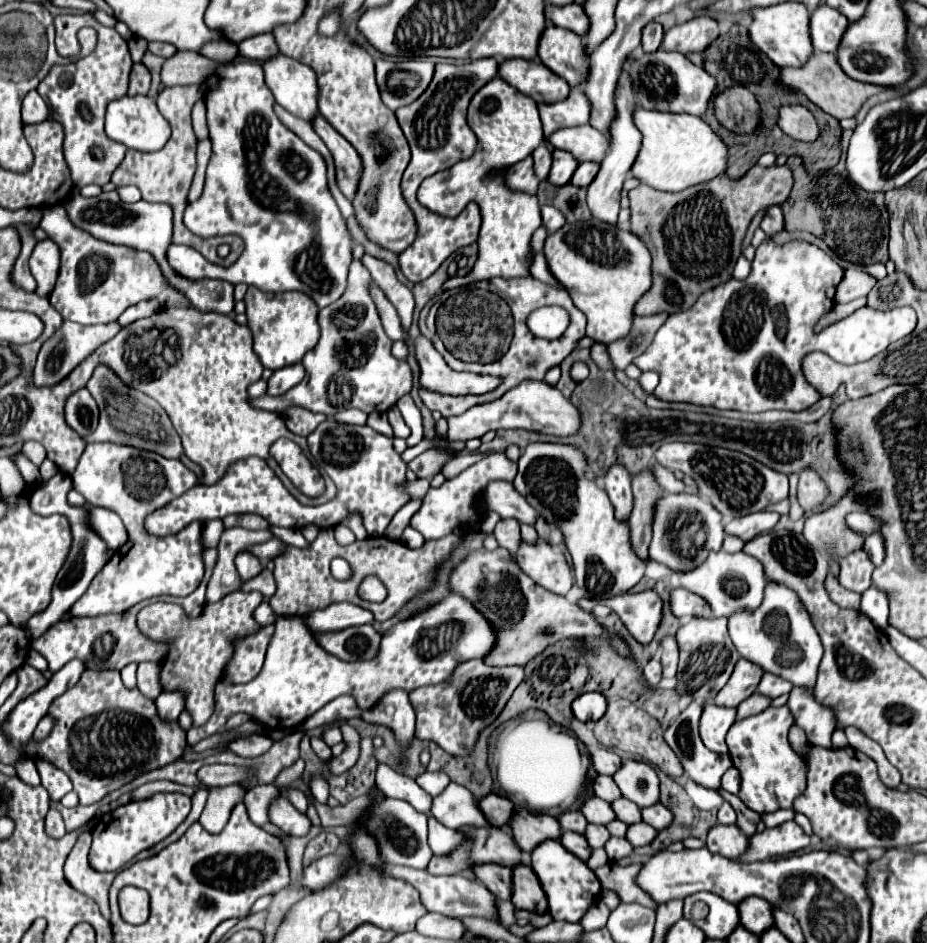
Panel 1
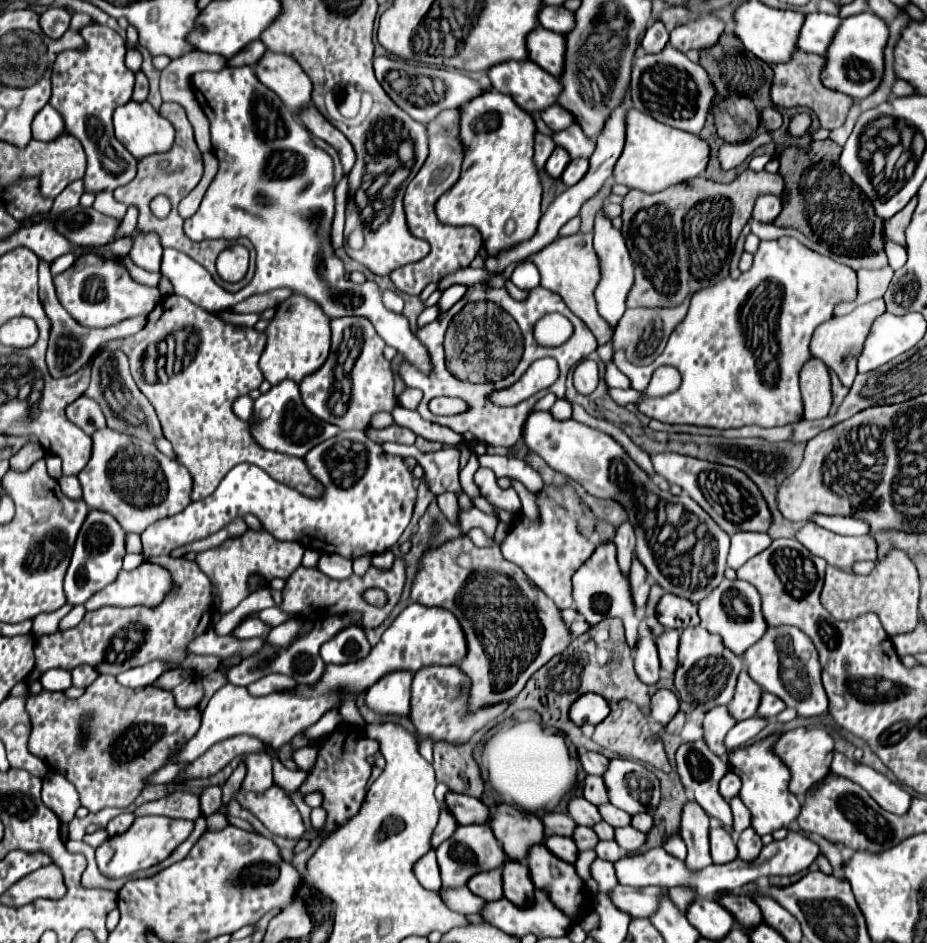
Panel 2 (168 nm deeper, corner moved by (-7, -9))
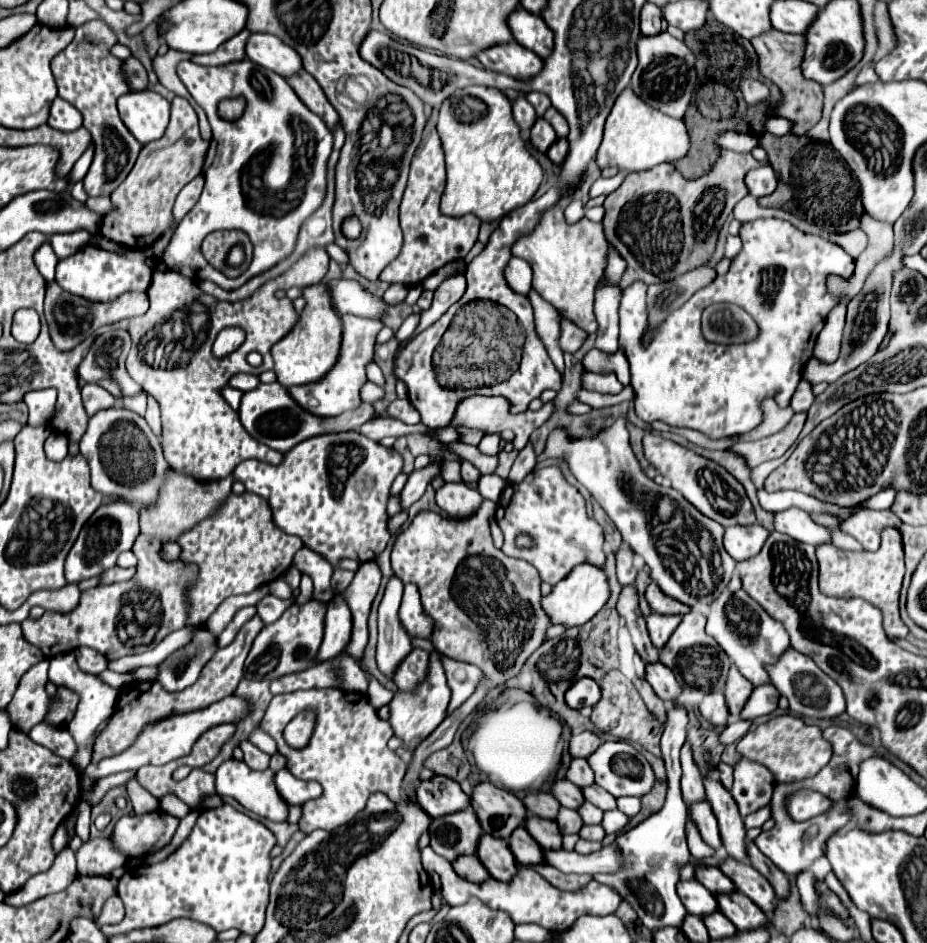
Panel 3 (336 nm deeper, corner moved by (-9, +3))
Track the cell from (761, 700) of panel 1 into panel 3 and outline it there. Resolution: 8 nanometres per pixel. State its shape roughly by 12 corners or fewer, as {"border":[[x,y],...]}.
{"border":[[750,721],[728,725],[720,735],[722,745],[736,743],[748,733]]}

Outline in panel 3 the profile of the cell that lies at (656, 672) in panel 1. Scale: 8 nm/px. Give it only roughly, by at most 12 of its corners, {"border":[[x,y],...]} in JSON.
{"border":[[684,707],[662,735],[668,793],[660,811],[622,831],[618,891],[648,927],[680,927],[676,895],[690,861],[680,791]]}

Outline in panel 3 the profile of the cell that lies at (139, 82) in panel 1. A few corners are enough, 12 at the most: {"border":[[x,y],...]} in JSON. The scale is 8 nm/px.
{"border":[[138,59],[122,63],[130,91],[144,91],[148,75]]}

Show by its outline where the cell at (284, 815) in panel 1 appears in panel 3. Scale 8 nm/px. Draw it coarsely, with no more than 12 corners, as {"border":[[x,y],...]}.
{"border":[[224,761],[216,793],[246,811],[286,821],[270,769],[252,771],[244,761]]}

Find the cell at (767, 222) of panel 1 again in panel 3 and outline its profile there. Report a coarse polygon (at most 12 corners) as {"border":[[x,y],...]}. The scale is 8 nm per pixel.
{"border":[[770,165],[750,169],[746,187],[752,197],[770,195],[776,189],[776,173]]}

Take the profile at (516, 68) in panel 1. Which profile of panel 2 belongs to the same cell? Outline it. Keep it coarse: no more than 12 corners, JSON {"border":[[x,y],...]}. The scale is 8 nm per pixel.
{"border":[[530,59],[494,65],[488,77],[534,115],[562,83]]}

